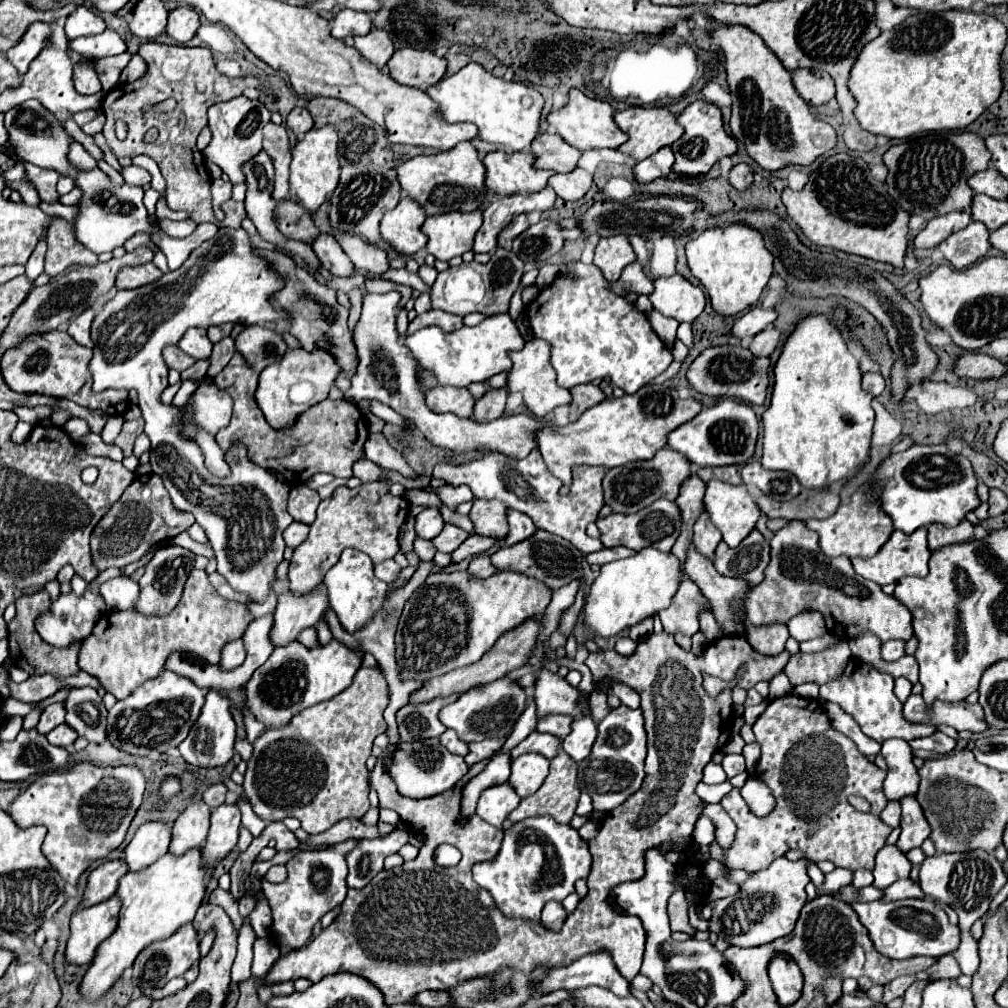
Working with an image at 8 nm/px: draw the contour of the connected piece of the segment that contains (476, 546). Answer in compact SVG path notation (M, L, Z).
M469 535L453 553L451 553L451 561L453 563L461 563L463 559L471 557L471 555L483 555L489 549L493 549L497 543L501 543L501 539L489 539L483 535Z

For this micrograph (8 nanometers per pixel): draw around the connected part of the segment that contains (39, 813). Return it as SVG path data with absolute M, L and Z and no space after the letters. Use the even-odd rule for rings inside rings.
M77 763L67 771L53 771L37 779L11 803L9 815L21 829L31 825L47 827L43 855L67 883L77 885L79 875L93 861L107 857L123 843L129 823L141 805L143 791L145 777L133 765L97 767Z

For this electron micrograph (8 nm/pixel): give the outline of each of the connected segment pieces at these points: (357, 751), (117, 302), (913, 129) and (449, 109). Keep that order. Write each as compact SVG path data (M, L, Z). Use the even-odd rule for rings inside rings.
M361 667L355 673L353 683L329 701L317 703L311 709L297 713L287 727L265 729L255 741L255 751L247 763L245 793L253 811L265 821L281 821L285 817L297 817L301 827L309 835L317 835L339 823L341 819L359 819L369 809L369 771L365 761L371 755L373 739L387 729L383 711L389 705L387 681L381 675L381 667Z
M221 227L219 233L197 247L179 269L165 273L149 285L119 289L115 297L103 305L101 313L95 315L91 325L91 339L95 343L93 359L89 361L93 391L137 391L145 433L151 439L153 473L161 475L173 505L193 513L207 533L215 551L217 571L235 591L249 595L253 601L265 601L277 581L275 569L283 561L285 549L283 531L293 523L293 517L287 513L289 485L275 473L255 467L247 459L243 445L235 445L225 453L231 475L223 479L213 477L203 465L201 449L193 441L181 439L179 431L175 431L175 407L163 405L159 395L167 387L169 369L163 361L163 349L167 345L177 345L189 327L209 329L211 325L223 323L265 325L269 321L289 319L285 311L277 311L269 305L269 297L279 289L281 279L261 257L251 253L245 229ZM267 529L273 531L271 541L267 541Z
M949 9L941 13L917 13L907 17L899 27L883 31L877 39L867 43L853 65L849 89L857 99L855 115L861 127L889 139L905 139L921 131L967 127L999 99L1003 89L999 57L1005 45L1005 25L985 13Z
M469 63L451 77L443 77L439 83L427 89L427 95L439 105L437 115L447 123L469 121L479 129L479 139L495 145L507 145L513 151L521 151L531 145L539 133L539 115L543 109L543 97L537 89L519 81L503 81L485 71L479 63Z

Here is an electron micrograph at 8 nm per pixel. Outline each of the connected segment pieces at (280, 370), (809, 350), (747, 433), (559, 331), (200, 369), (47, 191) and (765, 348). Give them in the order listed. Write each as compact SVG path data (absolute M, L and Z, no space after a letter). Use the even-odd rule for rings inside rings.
M301 347L289 349L277 363L271 363L261 371L259 387L255 393L257 405L261 407L269 425L281 429L287 423L293 423L299 413L323 401L329 395L329 389L333 387L339 373L341 369L337 359L333 359L329 351L321 351L321 347L315 347L313 351L303 351Z
M809 315L801 319L789 333L779 361L773 369L775 385L771 405L761 415L763 423L763 467L783 469L793 473L807 489L823 489L835 481L851 479L857 469L869 459L869 445L873 435L875 411L871 407L873 395L861 387L859 361L849 353L839 329L831 325L825 315Z
M721 399L713 407L703 409L689 423L683 423L667 435L667 447L679 451L689 463L701 467L719 467L733 463L747 463L755 451L759 419L751 405L735 399Z
M567 263L559 277L527 305L525 315L533 337L549 341L557 385L565 389L609 377L607 381L625 393L637 393L673 363L671 351L657 337L647 315L625 295L613 293L613 285L595 265Z
M208 359L198 360L193 367L181 373L181 379L193 379L194 381L199 381L199 384L201 384L207 378L208 366Z
M23 163L23 165L25 165L25 177L37 189L41 201L57 203L59 201L59 193L57 193L59 175L57 175L57 171L45 171L43 167L29 165L29 163Z
M767 327L757 337L753 337L749 351L753 351L753 355L757 355L757 357L769 357L773 353L773 349L777 347L779 337L781 337L781 333L775 327Z

